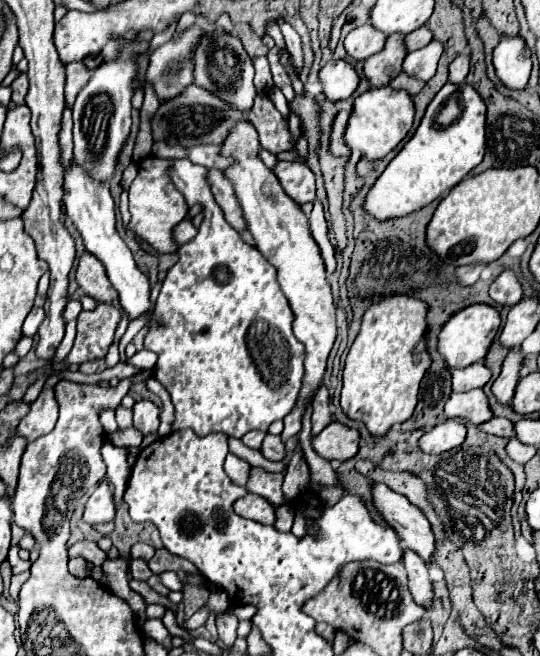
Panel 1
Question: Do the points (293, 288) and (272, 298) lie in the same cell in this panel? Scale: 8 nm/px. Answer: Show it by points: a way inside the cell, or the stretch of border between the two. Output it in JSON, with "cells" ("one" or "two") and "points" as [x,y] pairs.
{"cells":"two","points":[[265,258],[276,268],[278,284],[284,296],[288,299],[292,314],[294,314],[294,321],[292,322],[293,333]]}

